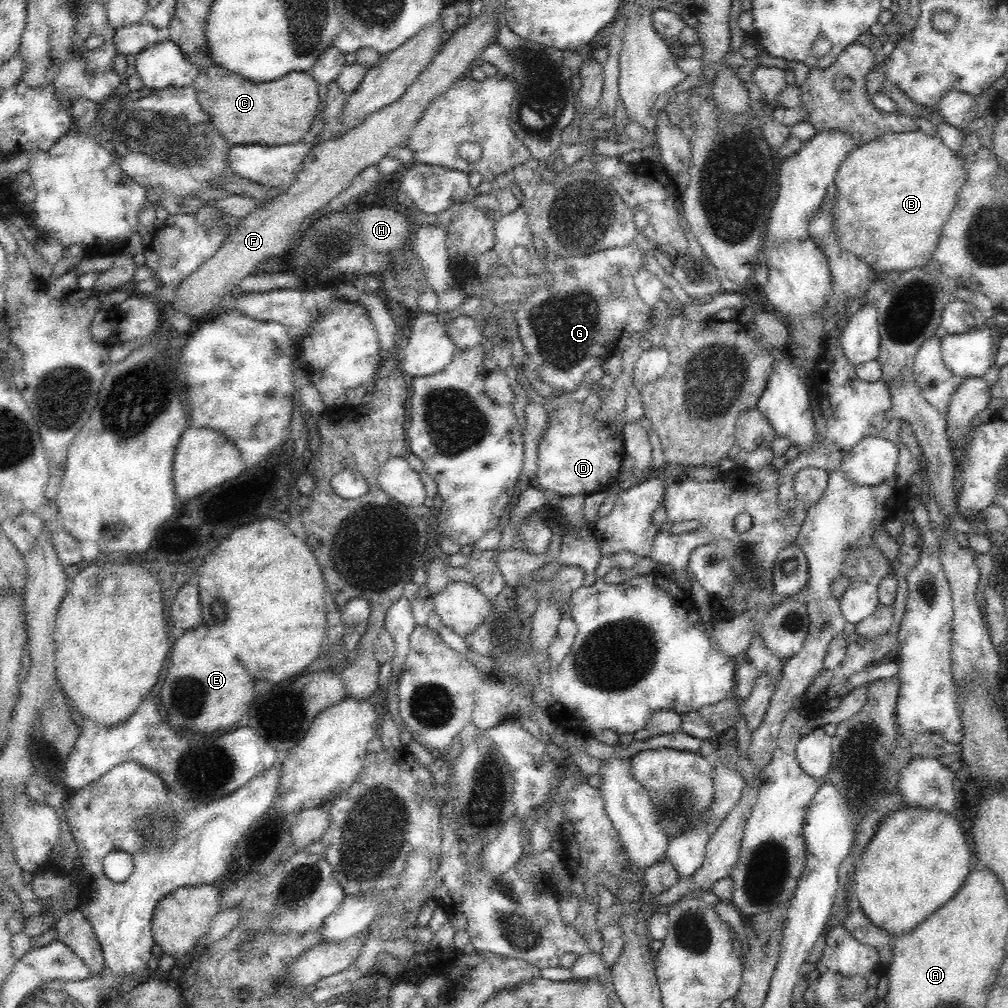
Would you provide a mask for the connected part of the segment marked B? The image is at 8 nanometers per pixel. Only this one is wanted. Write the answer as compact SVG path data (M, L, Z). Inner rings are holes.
M916 129L910 132L890 133L880 136L872 142L863 145L858 145L852 152L846 156L835 178L836 185L836 203L833 207L833 216L835 216L837 232L839 233L840 245L847 251L852 252L855 256L872 265L872 269L876 271L879 276L887 274L892 270L906 272L912 270L916 266L924 266L934 256L934 252L939 246L940 234L942 234L943 227L946 225L950 214L954 211L958 202L958 192L968 178L968 168L964 163L965 158L958 155L958 152L950 149L942 141L940 134L930 135L921 129Z

